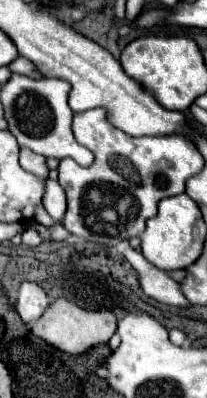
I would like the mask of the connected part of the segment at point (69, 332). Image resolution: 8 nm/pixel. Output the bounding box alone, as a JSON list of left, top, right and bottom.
[32,298,116,356]

